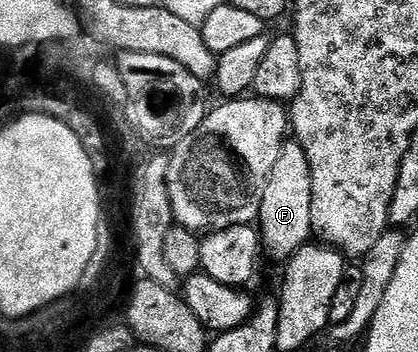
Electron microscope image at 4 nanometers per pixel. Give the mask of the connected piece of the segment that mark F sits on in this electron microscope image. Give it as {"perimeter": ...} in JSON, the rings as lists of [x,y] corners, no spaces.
{"perimeter":[[[294,139],[285,140],[274,167],[270,167],[270,175],[262,191],[258,232],[263,252],[267,256],[269,253],[279,263],[287,262],[300,248],[309,244],[313,236],[310,163],[306,159],[306,151],[302,151]]]}

